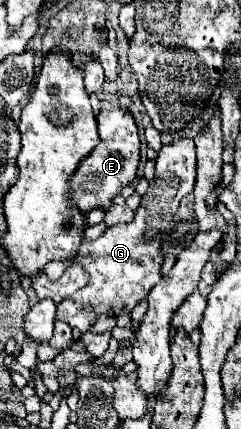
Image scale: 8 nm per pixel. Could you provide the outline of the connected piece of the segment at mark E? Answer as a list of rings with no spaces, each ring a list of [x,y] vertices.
[[[101,100],[101,110],[97,116],[99,124],[99,144],[93,148],[89,156],[85,156],[79,162],[79,168],[75,174],[71,174],[71,194],[69,200],[83,212],[87,214],[93,208],[111,208],[113,198],[121,192],[123,186],[131,184],[137,178],[137,168],[139,168],[139,148],[141,140],[137,134],[137,124],[135,118],[129,110],[123,110],[117,100]]]

